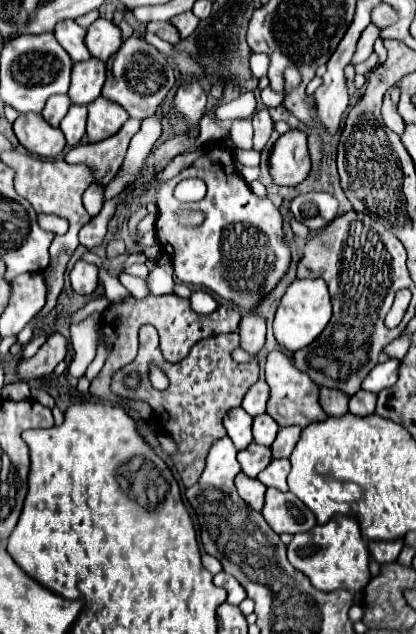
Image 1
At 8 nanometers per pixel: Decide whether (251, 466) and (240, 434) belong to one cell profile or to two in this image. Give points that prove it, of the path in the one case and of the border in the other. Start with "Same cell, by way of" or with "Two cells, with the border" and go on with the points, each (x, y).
Two cells, with the border (238, 452), (243, 451), (243, 449), (246, 449), (252, 442), (254, 442)

